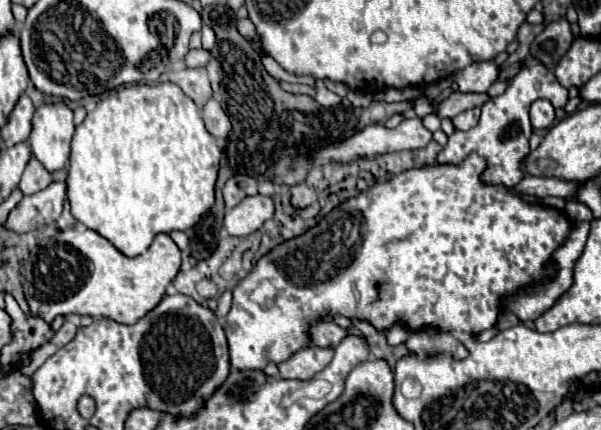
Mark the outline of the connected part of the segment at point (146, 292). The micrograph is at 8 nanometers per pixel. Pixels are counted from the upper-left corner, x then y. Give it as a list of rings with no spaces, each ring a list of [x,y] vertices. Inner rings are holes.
[[[74,227],[74,229],[60,231],[56,237],[46,241],[44,249],[52,253],[52,257],[46,257],[46,277],[42,281],[44,285],[34,285],[34,277],[28,277],[24,285],[26,285],[26,299],[30,303],[32,315],[40,315],[46,323],[50,323],[56,315],[80,313],[80,315],[90,315],[90,317],[102,315],[118,323],[132,325],[162,301],[166,287],[174,281],[174,277],[180,271],[180,263],[182,263],[180,249],[172,241],[170,235],[158,235],[154,243],[144,251],[144,255],[138,255],[132,259],[122,255],[108,239],[104,239],[102,235],[86,227]]]

